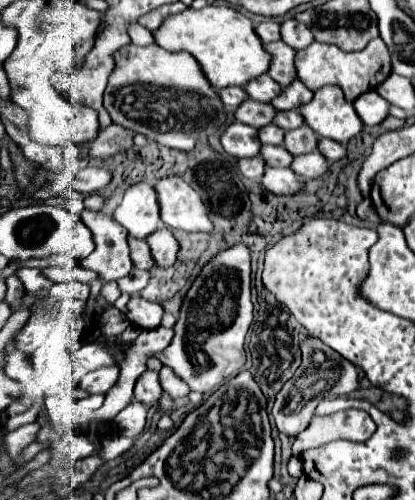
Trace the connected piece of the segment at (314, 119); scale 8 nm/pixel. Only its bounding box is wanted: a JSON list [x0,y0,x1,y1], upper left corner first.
[297,86,363,146]

